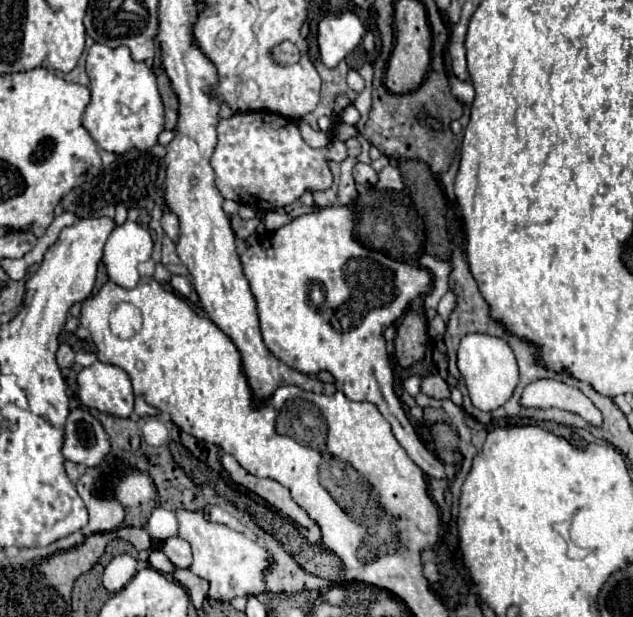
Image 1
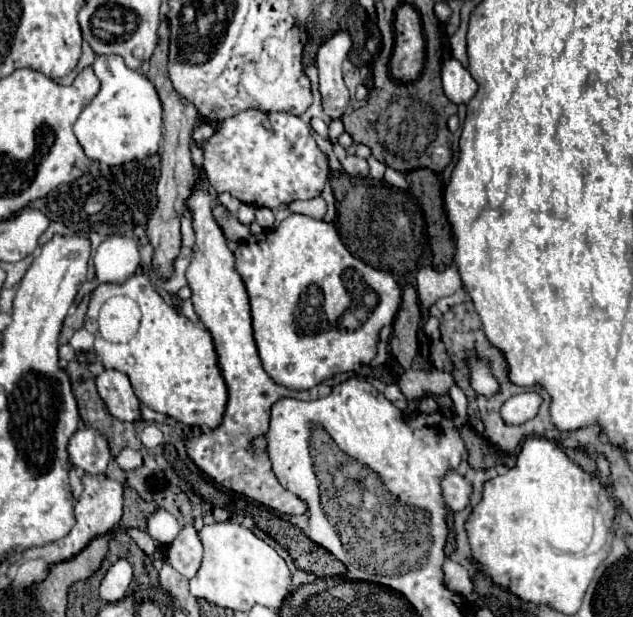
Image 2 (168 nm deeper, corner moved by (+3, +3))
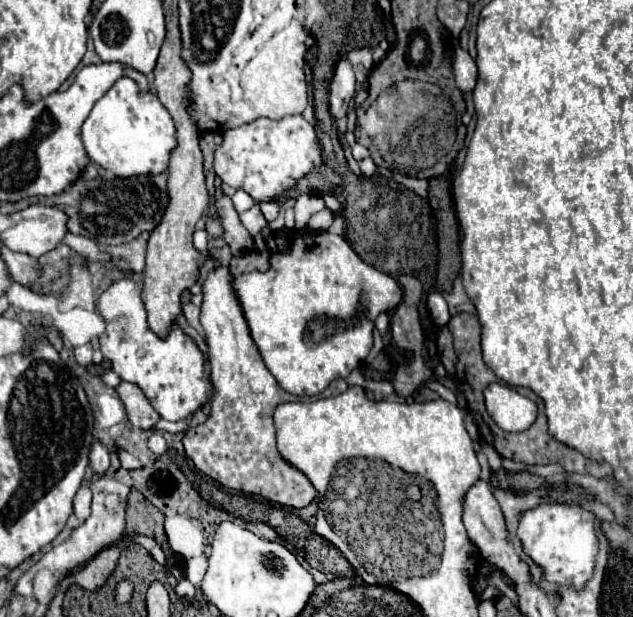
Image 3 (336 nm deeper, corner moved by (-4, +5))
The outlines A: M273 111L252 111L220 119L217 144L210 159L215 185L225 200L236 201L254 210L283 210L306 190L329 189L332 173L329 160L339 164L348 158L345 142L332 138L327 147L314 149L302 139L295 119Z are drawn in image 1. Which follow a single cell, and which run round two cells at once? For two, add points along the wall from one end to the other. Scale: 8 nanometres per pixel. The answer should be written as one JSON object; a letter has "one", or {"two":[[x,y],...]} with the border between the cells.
{"A":"one"}

